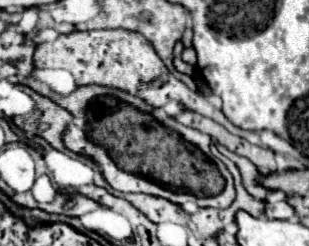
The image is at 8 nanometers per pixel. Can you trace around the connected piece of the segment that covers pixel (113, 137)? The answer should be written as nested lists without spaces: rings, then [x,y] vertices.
[[[114,96],[94,98],[88,104],[86,114],[90,118],[90,140],[102,144],[122,170],[146,176],[148,180],[176,192],[192,192],[198,198],[222,192],[226,180],[218,172],[216,164],[212,164],[200,148],[186,142],[178,132],[160,124],[152,114],[136,110]]]

